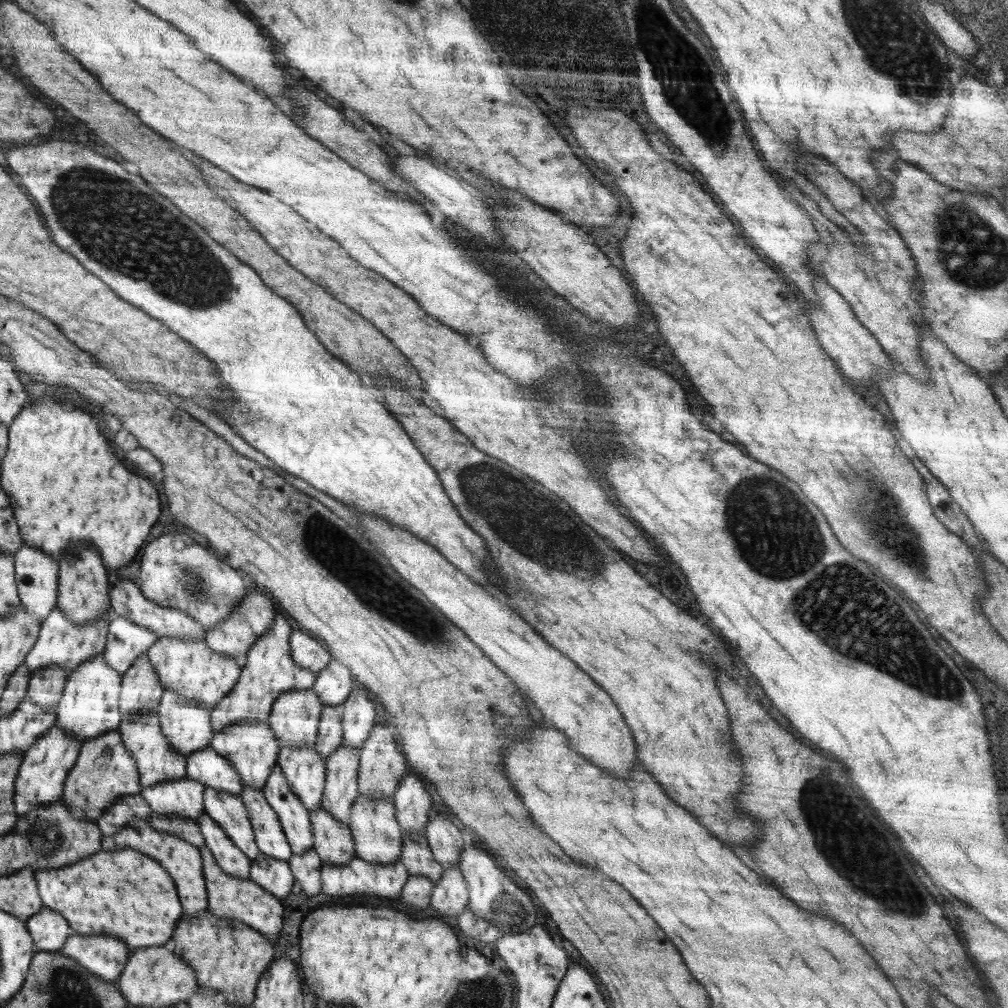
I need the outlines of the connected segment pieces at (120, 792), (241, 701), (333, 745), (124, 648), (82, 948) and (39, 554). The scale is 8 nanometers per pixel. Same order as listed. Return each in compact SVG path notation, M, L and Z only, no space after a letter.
M108 731L82 744L79 758L67 776L61 799L74 818L97 823L98 818L104 816L108 808L112 808L112 803L115 803L116 799L124 795L140 794L143 790L140 780L141 774L137 769L137 762L125 747L121 732Z
M276 616L276 622L270 630L259 639L245 656L243 674L240 682L235 684L230 694L215 706L210 712L214 733L220 732L224 727L245 719L267 719L271 714L271 708L280 695L293 690L306 690L313 688L317 675L310 669L297 665L291 652L290 638L292 628L282 616Z
M341 705L323 707L322 718L319 720L318 742L314 747L324 760L343 743L342 711Z
M115 616L110 622L107 646L103 652L107 663L123 676L130 665L157 641L157 634L128 618Z
M73 932L60 950L90 972L109 983L116 983L126 970L130 952L116 936L83 935Z
M23 543L15 554L15 581L21 604L26 612L39 620L42 624L44 619L51 615L58 606L59 594L59 563L48 553L34 545Z

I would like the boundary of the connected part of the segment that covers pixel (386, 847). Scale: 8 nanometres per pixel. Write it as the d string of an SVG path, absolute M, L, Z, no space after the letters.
M359 793L350 810L351 836L355 845L355 856L369 863L387 865L395 863L403 852L405 835L396 820L394 800L381 799L368 793Z

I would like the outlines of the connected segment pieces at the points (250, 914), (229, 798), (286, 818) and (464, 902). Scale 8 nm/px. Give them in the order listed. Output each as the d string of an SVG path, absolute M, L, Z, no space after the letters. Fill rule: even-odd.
M205 844L204 862L202 872L208 872L207 896L212 896L211 913L217 917L233 918L255 928L261 935L268 938L277 938L282 930L284 909L282 903L265 888L252 882L251 878L234 878L224 873L213 856L213 853Z
M205 787L203 792L205 813L251 860L259 858L261 853L254 840L254 830L248 820L241 795L224 792L220 789Z
M277 764L271 772L266 786L261 789L270 808L276 813L291 852L294 855L299 855L312 850L314 848L314 830L311 826L310 813L307 808L304 808L305 804L301 801L300 796L292 790L283 770Z
M459 865L443 870L442 878L433 886L430 906L444 916L458 916L469 904L469 890Z

